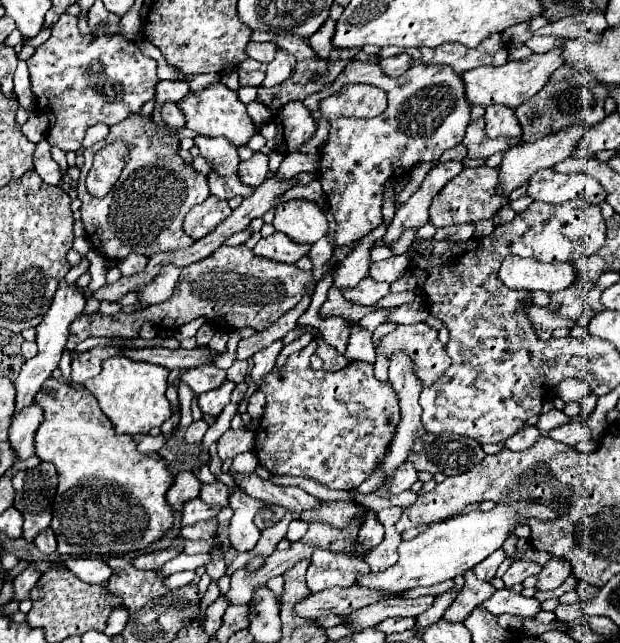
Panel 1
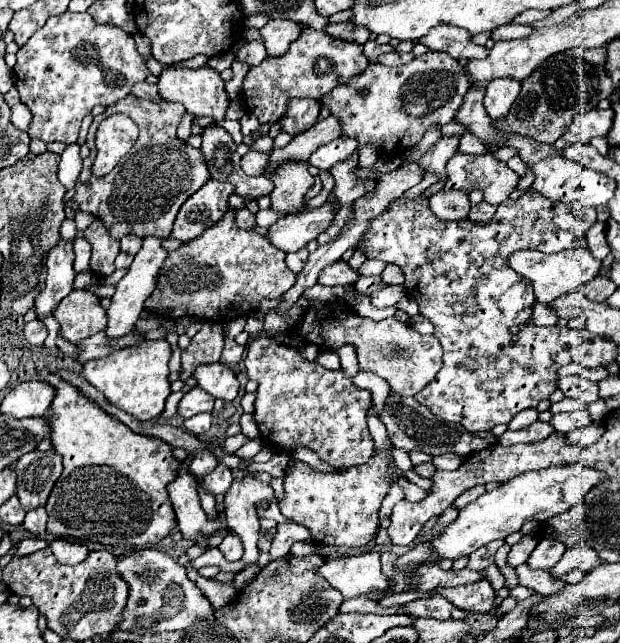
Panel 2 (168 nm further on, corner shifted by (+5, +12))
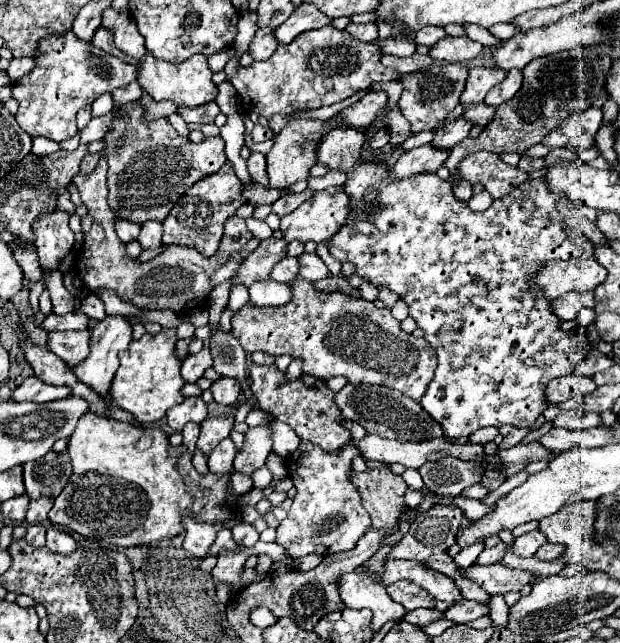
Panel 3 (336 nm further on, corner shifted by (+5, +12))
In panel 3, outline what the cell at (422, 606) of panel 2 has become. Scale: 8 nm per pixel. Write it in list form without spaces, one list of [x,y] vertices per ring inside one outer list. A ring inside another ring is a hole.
[[[460,602],[456,606],[452,606],[450,610],[444,612],[444,618],[456,622],[456,624],[468,624],[476,618],[482,618],[488,614],[488,606],[486,604],[478,604],[478,602]]]

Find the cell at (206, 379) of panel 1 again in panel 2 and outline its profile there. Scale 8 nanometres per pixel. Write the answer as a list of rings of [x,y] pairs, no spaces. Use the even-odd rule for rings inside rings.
[[[220,362],[214,364],[202,364],[198,366],[192,376],[196,378],[198,386],[210,392],[214,398],[220,398],[224,402],[232,402],[238,394],[238,378],[234,372],[226,370]]]

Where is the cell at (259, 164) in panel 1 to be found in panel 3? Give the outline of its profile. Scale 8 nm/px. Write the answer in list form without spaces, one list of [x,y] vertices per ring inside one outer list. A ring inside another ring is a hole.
[[[252,152],[248,158],[248,172],[256,184],[268,186],[268,174],[266,174],[266,158],[258,152]]]

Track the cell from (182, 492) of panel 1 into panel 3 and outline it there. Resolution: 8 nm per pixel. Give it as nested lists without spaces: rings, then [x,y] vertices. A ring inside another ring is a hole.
[[[186,516],[182,520],[184,528],[186,528],[186,540],[184,540],[184,550],[188,550],[194,558],[202,560],[208,556],[210,552],[210,544],[216,540],[216,534],[218,530],[222,528],[232,528],[240,518],[232,518],[232,520],[226,520],[222,524],[208,524],[208,522],[196,522],[194,518]]]

